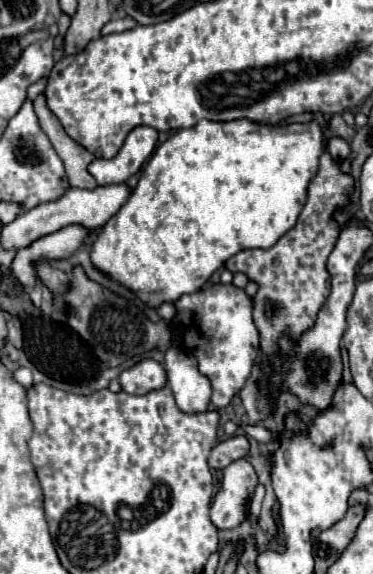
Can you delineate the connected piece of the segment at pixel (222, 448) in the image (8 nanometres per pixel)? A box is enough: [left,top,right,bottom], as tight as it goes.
[208,436,248,470]

